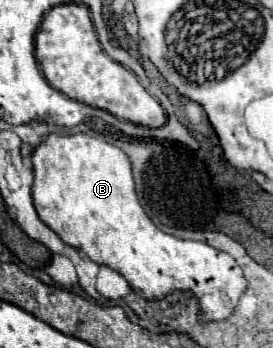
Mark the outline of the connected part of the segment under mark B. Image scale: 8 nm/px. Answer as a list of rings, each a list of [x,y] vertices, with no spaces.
[[[76,133],[70,137],[60,135],[48,135],[42,145],[34,149],[32,155],[34,163],[34,185],[32,185],[32,199],[34,207],[40,215],[40,219],[54,231],[58,237],[84,251],[92,261],[98,265],[106,265],[114,271],[118,271],[134,289],[134,293],[142,295],[148,301],[164,299],[166,295],[174,291],[192,291],[198,297],[200,323],[208,321],[222,321],[230,317],[238,305],[240,295],[248,289],[248,281],[240,269],[240,265],[234,261],[232,255],[218,251],[202,241],[186,241],[178,239],[174,235],[162,233],[146,215],[142,209],[136,189],[134,189],[134,177],[132,177],[132,165],[128,155],[92,135]]]

